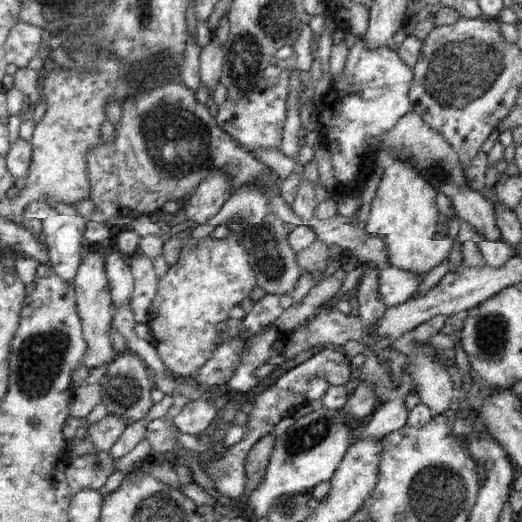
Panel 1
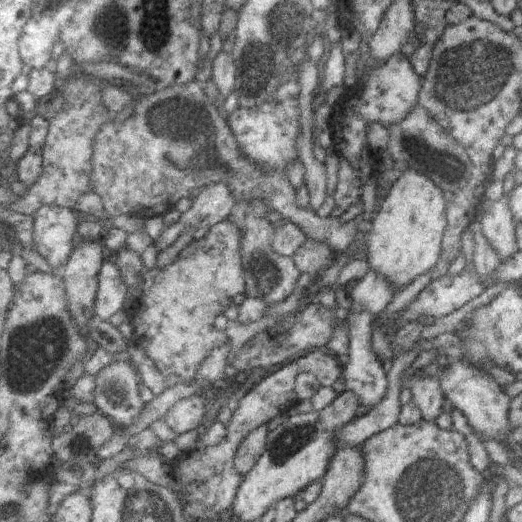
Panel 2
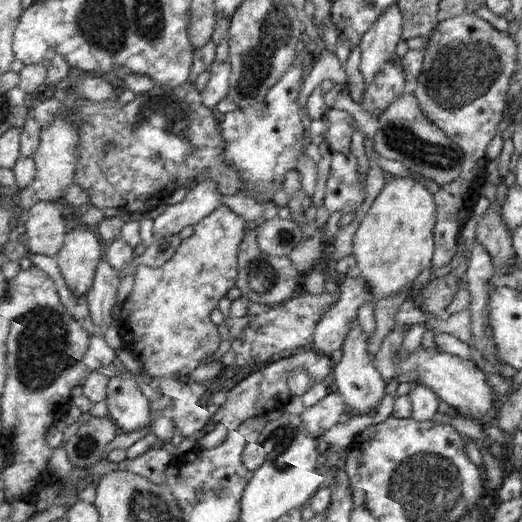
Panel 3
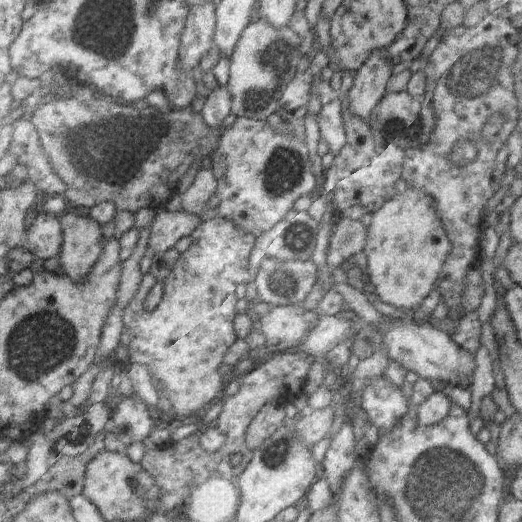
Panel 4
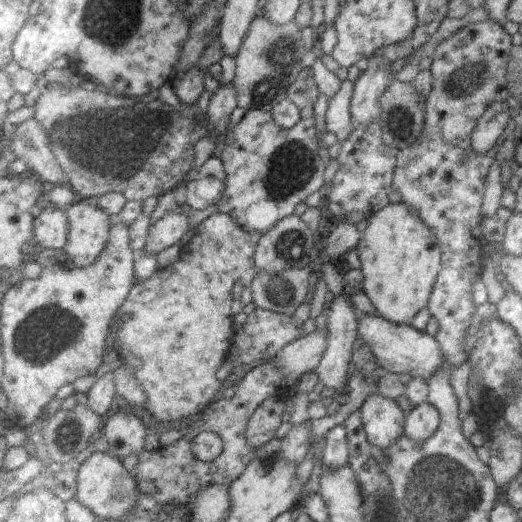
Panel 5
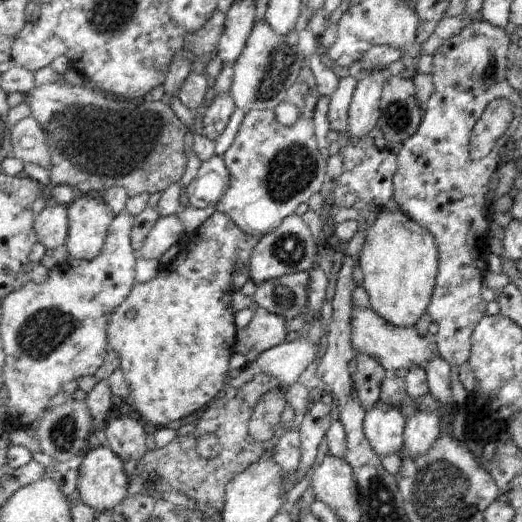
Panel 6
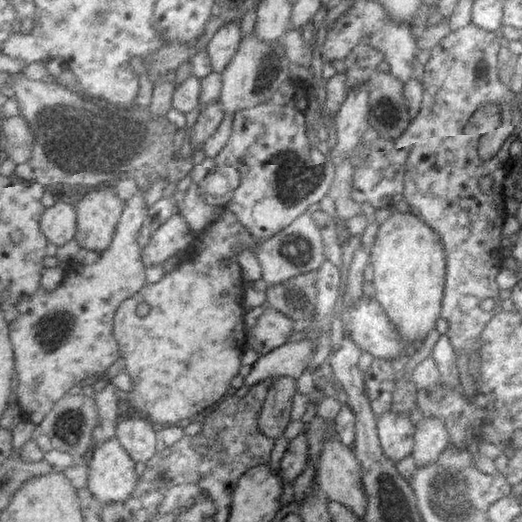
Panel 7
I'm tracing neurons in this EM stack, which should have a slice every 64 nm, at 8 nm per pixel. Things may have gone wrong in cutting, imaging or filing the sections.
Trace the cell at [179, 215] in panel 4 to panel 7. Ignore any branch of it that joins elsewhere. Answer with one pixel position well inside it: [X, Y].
[176, 235]

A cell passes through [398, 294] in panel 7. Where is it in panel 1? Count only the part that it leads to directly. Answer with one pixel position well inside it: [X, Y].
[403, 219]

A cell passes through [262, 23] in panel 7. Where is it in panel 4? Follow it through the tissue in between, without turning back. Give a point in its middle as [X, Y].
[278, 0]

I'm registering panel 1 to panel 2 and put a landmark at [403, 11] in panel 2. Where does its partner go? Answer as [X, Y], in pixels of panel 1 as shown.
[392, 10]

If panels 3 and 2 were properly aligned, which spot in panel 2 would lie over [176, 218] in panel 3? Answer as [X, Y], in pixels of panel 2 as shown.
[184, 222]

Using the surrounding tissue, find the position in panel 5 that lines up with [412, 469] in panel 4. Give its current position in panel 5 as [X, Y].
[406, 476]

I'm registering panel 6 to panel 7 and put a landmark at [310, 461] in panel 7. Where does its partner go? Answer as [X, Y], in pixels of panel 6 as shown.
[301, 462]

